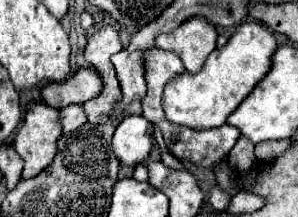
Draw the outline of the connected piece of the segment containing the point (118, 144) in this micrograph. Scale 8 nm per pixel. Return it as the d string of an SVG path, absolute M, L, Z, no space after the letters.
M132 115L126 117L114 133L112 149L118 155L118 161L126 167L136 167L146 161L152 149L152 125L144 117Z

